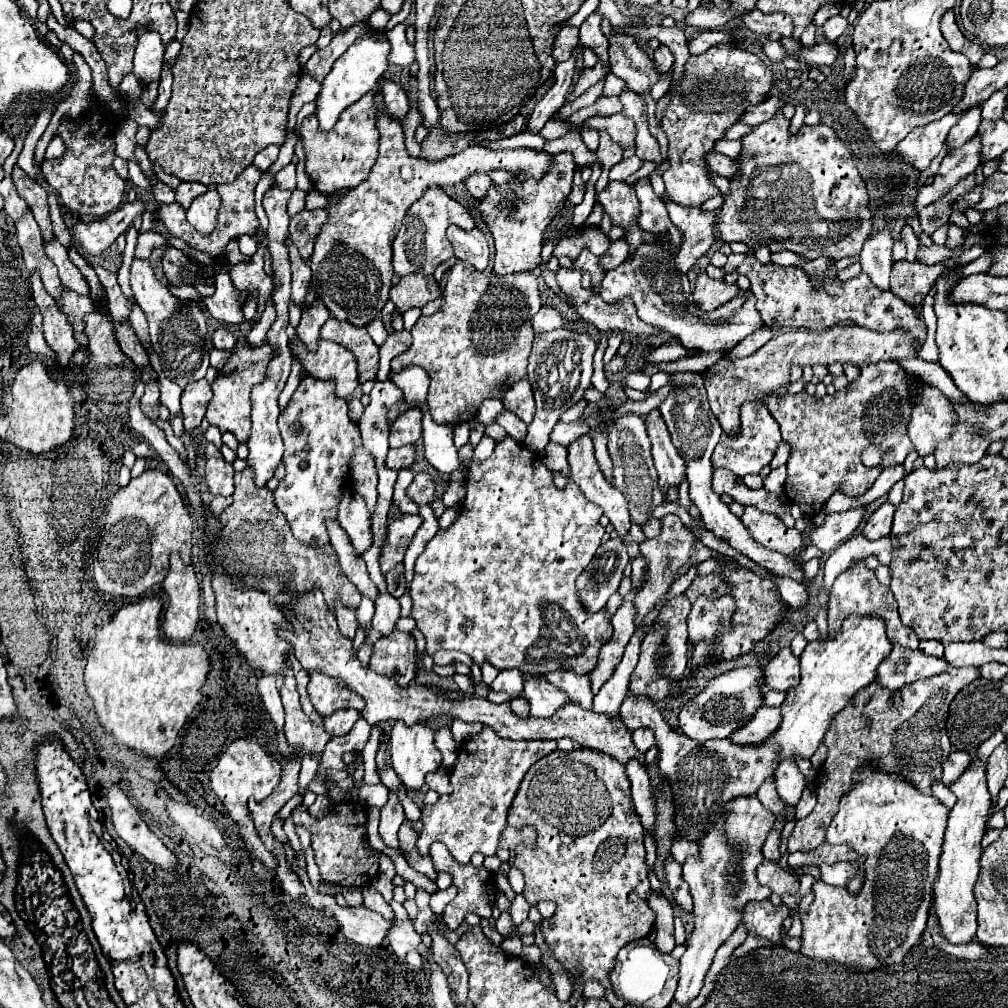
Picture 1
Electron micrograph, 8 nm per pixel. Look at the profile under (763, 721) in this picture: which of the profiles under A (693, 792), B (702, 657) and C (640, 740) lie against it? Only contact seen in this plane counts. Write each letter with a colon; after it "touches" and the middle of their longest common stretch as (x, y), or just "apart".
A: touches (762, 741)
B: apart
C: apart

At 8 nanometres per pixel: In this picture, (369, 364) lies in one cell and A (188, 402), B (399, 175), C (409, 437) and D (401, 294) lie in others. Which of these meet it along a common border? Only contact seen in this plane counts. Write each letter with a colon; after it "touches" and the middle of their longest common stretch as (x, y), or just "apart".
A: apart
B: touches (347, 321)
C: apart
D: apart

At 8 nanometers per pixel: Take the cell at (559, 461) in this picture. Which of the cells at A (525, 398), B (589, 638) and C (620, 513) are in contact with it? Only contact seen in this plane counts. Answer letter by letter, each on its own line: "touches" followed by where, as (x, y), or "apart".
A: apart
B: touches (545, 464)
C: touches (568, 462)

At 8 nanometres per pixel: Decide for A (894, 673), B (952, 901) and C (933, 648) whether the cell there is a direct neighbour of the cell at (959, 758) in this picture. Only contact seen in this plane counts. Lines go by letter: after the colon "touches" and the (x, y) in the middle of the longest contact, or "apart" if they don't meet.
A: apart
B: touches (964, 770)
C: apart

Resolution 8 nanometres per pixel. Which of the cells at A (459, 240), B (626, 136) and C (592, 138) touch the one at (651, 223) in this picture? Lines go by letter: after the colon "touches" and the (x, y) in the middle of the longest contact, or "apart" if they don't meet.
A: apart
B: apart
C: apart

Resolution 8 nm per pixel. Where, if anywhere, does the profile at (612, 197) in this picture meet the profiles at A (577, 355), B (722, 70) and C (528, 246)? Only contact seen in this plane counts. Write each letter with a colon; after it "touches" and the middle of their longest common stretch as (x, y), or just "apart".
A: apart
B: apart
C: apart

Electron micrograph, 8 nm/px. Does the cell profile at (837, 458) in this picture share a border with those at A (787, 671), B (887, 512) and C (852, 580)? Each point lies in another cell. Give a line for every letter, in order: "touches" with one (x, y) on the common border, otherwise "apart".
A: apart
B: apart
C: apart

